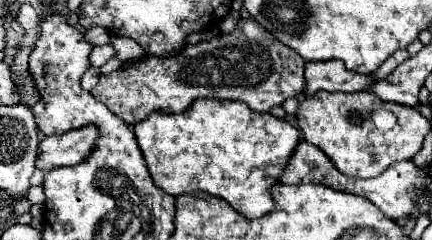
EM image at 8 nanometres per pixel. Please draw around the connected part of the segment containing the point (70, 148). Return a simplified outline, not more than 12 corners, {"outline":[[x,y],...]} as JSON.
{"outline":[[93,125],[39,143],[35,167],[77,165],[99,135]]}

